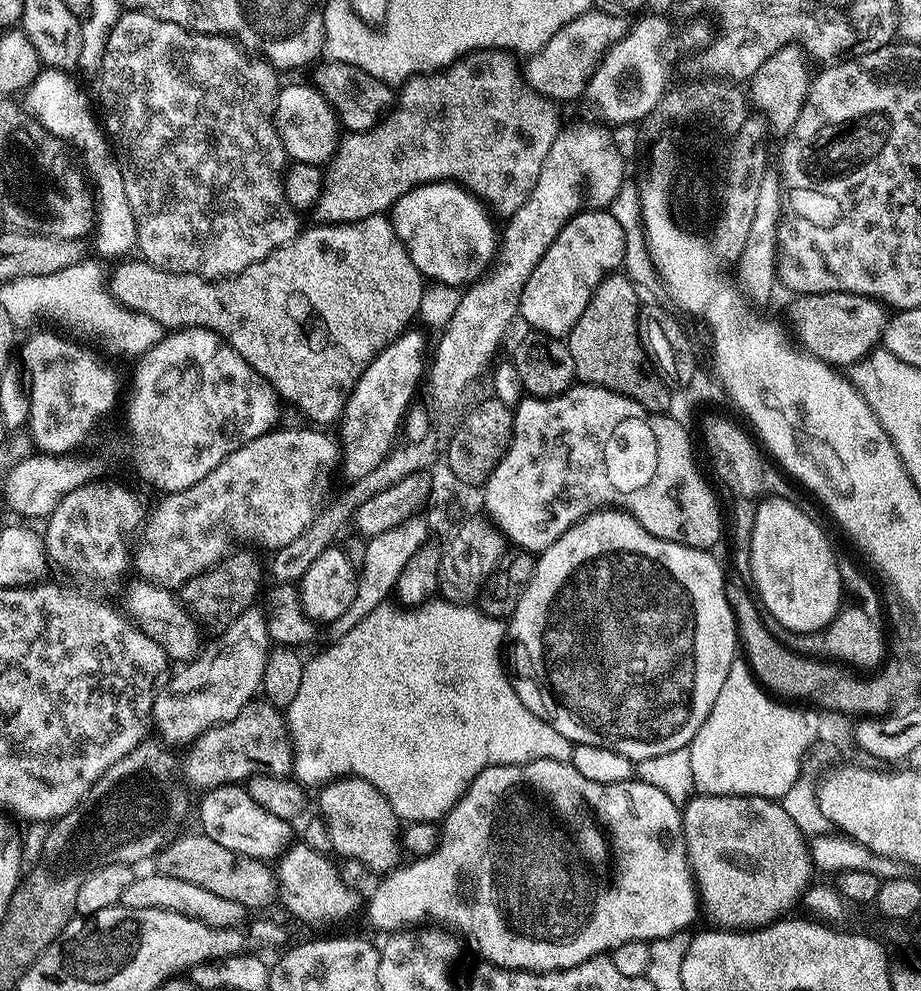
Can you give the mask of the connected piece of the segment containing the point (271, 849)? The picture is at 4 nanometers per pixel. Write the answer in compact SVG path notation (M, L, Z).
M223 784L207 789L200 800L200 824L203 835L214 838L214 842L234 850L238 854L253 856L256 860L275 861L284 855L293 843L293 825L287 820L262 810L254 798L250 798L247 787L240 784Z

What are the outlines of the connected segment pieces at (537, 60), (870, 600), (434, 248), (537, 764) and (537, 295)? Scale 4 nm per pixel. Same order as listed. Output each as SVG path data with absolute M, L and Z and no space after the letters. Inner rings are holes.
M589 10L574 18L574 22L566 22L566 26L562 26L562 30L558 30L558 34L554 34L554 38L550 38L550 42L531 57L532 64L536 68L556 68L554 96L557 101L576 100L582 96L582 89L587 85L590 74L600 65L604 53L627 35L629 29L629 21L623 16ZM580 40L588 41L580 44Z
M841 559L838 564L838 576L844 584L849 588L850 591L856 595L856 600L864 608L844 608L841 607L837 611L836 616L833 620L829 620L828 625L825 626L823 632L813 635L812 638L812 648L811 651L815 653L817 657L827 658L833 662L839 662L853 670L864 670L860 668L872 668L868 670L876 670L885 663L886 660L886 628L880 625L880 620L871 612L868 608L876 608L880 604L880 600L876 597L876 592L872 589L872 584L851 564L850 561Z
M451 182L412 188L390 209L394 230L420 275L449 286L467 285L492 264L497 253L498 232L492 229L487 215L489 213L481 201L459 184Z
M535 760L529 764L499 764L482 770L463 798L444 817L442 837L436 852L408 863L412 864L405 863L381 879L384 881L373 890L372 897L369 900L367 897L366 912L368 908L373 926L381 928L384 934L391 934L409 926L421 925L429 916L432 919L429 921L443 922L465 941L468 939L480 951L481 961L496 964L500 968L515 968L522 972L560 972L563 968L573 968L594 956L605 955L609 950L622 946L622 942L651 942L691 929L696 912L698 916L698 893L692 879L692 867L688 865L684 818L678 805L662 790L658 790L658 786L647 784L642 778L633 778L621 784L590 782L590 778L574 770L571 762L563 764L557 760Z
M584 211L573 217L554 238L522 290L519 315L529 329L564 338L582 318L594 290L624 262L624 236L611 211Z

